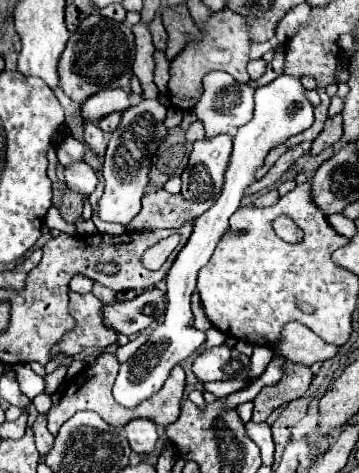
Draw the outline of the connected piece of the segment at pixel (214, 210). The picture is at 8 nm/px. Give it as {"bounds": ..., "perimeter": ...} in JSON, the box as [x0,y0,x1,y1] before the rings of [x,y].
{"bounds":[114,74,314,408],"perimeter":[[[282,74],[270,84],[256,88],[254,102],[256,102],[254,118],[248,124],[240,126],[238,134],[234,136],[234,150],[232,150],[230,164],[224,174],[224,188],[222,188],[220,198],[210,210],[206,210],[202,216],[194,220],[192,236],[188,238],[186,246],[180,250],[172,268],[168,270],[168,276],[166,276],[168,306],[166,306],[164,322],[150,334],[150,340],[144,346],[140,346],[138,352],[128,362],[120,366],[118,378],[114,382],[114,398],[118,404],[126,408],[134,408],[140,402],[158,394],[170,370],[176,364],[180,364],[184,358],[194,354],[206,342],[206,334],[194,328],[194,316],[191,310],[191,296],[196,288],[196,274],[210,260],[218,238],[224,234],[228,226],[230,216],[240,208],[240,200],[246,188],[256,182],[254,174],[264,164],[264,158],[268,156],[268,152],[276,148],[278,144],[286,142],[290,136],[304,132],[314,122],[314,106],[306,98],[306,88],[302,86],[300,76]]]}

